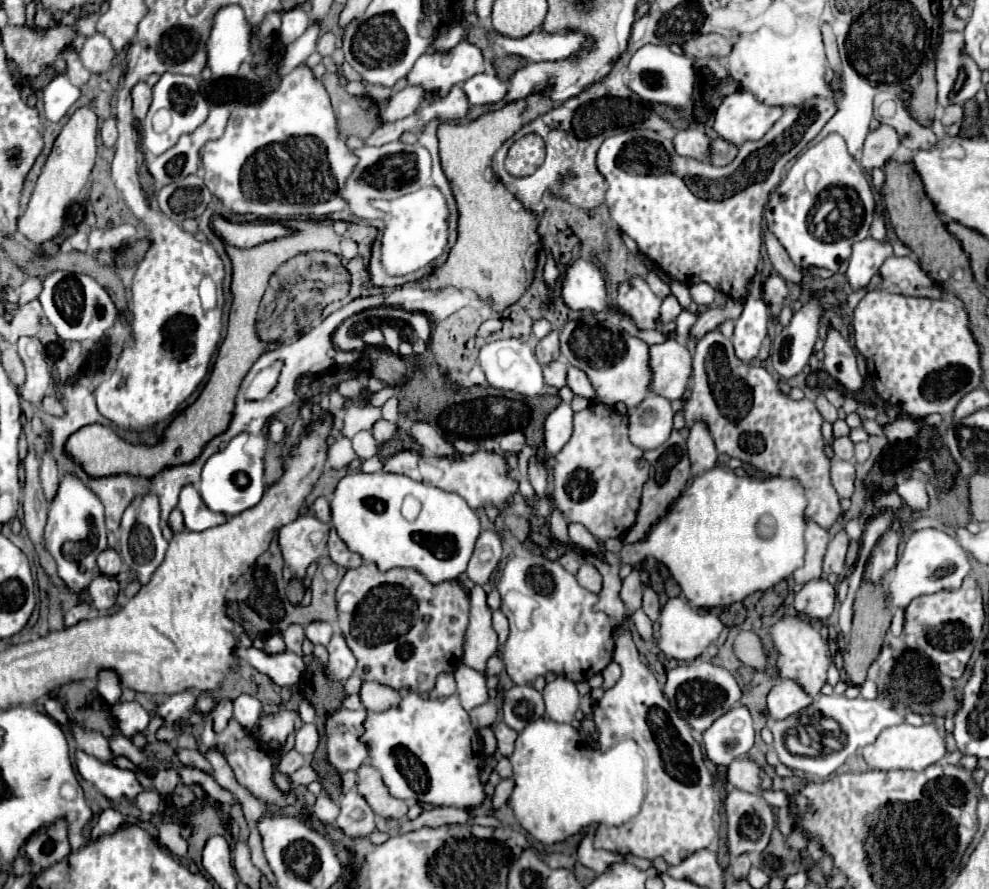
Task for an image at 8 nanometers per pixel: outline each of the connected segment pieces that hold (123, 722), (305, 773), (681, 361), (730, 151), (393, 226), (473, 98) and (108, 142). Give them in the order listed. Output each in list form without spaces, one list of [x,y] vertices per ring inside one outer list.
[[[117,702],[111,706],[115,724],[119,732],[127,738],[131,738],[137,732],[143,732],[149,724],[149,714],[139,702]]]
[[[303,766],[303,768],[299,768],[297,772],[293,772],[291,776],[289,776],[289,780],[291,780],[291,784],[295,786],[295,784],[311,784],[311,782],[315,782],[315,780],[319,780],[319,776],[317,776],[317,772],[311,768],[311,766]]]
[[[669,336],[663,344],[649,348],[653,382],[651,388],[667,400],[683,396],[691,378],[691,354],[683,342]]]
[[[711,136],[711,146],[709,146],[709,162],[713,166],[727,166],[733,158],[737,156],[737,148],[721,140],[719,136]]]
[[[435,186],[421,188],[417,192],[405,194],[397,198],[395,202],[375,200],[375,208],[387,212],[385,218],[385,232],[383,232],[383,244],[381,244],[381,262],[387,274],[391,276],[403,276],[417,268],[423,268],[425,264],[433,262],[447,244],[447,204],[443,194]]]
[[[481,72],[469,78],[463,84],[463,90],[471,104],[483,106],[483,104],[497,104],[499,100],[503,100],[503,96],[507,94],[507,84],[501,82],[491,72]]]
[[[109,118],[109,120],[103,122],[103,126],[101,126],[101,140],[103,140],[103,144],[105,144],[107,148],[115,146],[115,142],[117,142],[117,126],[115,126],[115,118]]]

